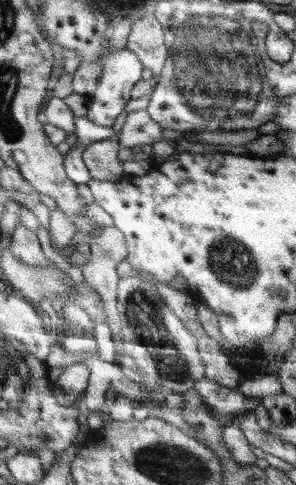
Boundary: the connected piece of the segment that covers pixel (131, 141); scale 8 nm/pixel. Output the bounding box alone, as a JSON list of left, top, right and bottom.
[114,110,164,150]

